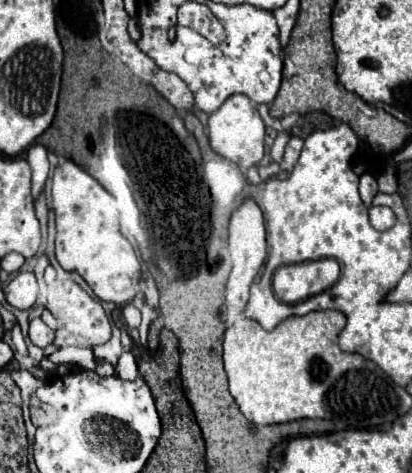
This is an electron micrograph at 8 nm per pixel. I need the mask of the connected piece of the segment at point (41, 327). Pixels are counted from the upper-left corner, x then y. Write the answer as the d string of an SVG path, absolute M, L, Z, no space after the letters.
M34 318L32 322L30 322L30 340L36 344L36 346L40 346L40 348L46 348L48 344L52 344L52 340L54 340L54 330L52 328L48 328L44 322L42 322L42 318Z

